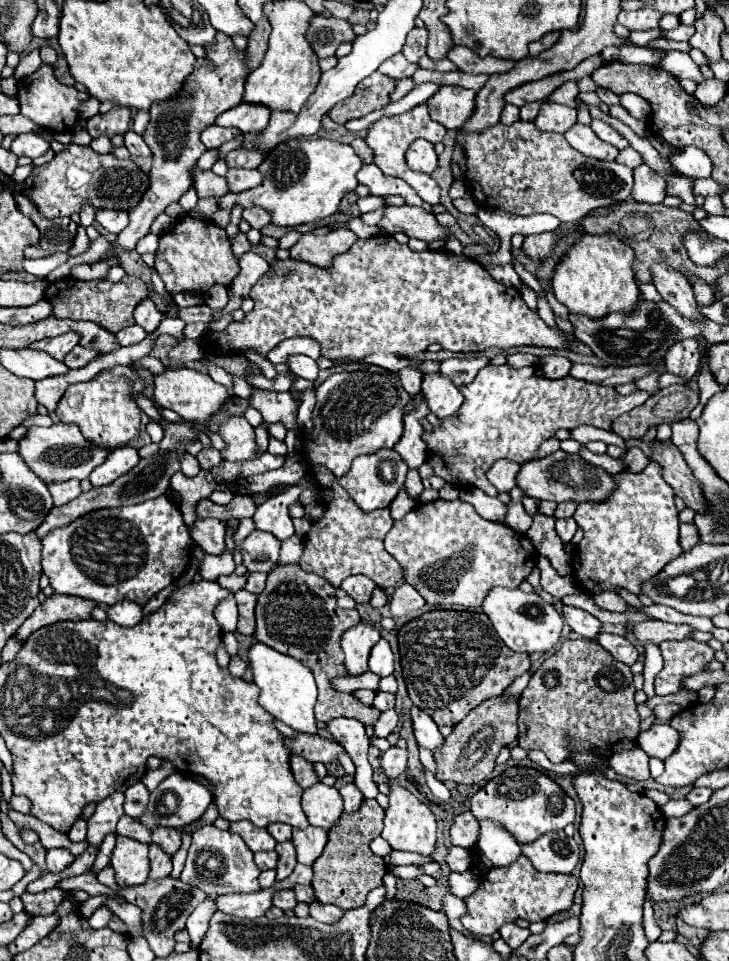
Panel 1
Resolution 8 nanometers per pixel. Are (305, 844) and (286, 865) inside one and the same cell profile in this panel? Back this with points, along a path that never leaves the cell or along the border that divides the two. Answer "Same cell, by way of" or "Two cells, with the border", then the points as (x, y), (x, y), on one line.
Two cells, with the border (291, 840), (296, 850), (297, 864)

